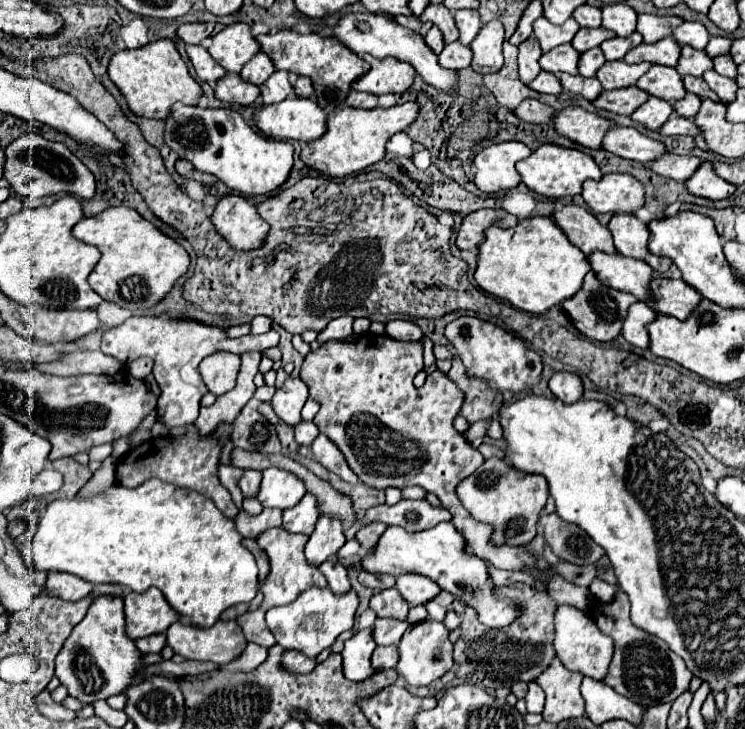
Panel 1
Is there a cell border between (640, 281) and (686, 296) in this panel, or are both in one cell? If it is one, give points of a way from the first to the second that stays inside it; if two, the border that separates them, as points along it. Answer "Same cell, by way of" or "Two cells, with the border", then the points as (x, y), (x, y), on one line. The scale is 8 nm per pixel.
Two cells, with the border (649, 304), (649, 302), (653, 301), (651, 282), (653, 281), (653, 278), (655, 276)

